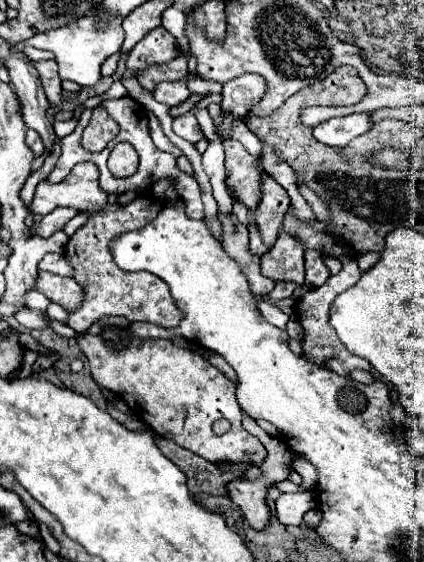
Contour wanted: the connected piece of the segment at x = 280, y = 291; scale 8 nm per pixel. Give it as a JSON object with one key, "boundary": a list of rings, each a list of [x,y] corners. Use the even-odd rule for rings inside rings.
{"boundary":[[[275,282],[275,288],[273,288],[273,292],[269,294],[271,298],[289,298],[289,296],[293,296],[293,290],[297,288],[297,284],[293,284],[293,282]]]}

